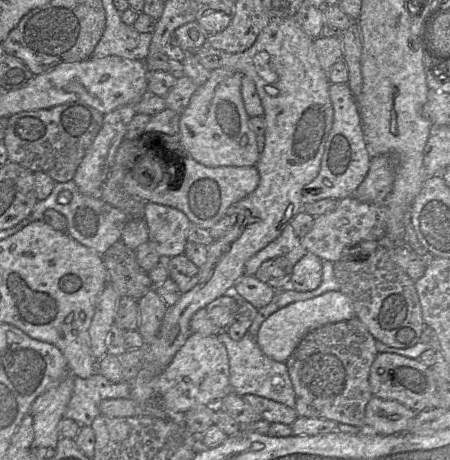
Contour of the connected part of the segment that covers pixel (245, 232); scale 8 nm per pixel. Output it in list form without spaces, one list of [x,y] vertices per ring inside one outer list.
[[[273,17],[260,32],[254,44],[243,52],[228,53],[214,49],[207,44],[193,51],[198,62],[209,71],[217,68],[235,69],[254,81],[264,109],[265,121],[265,145],[255,165],[260,175],[260,181],[252,193],[234,203],[235,224],[224,236],[214,240],[208,246],[206,262],[199,268],[198,282],[188,292],[182,293],[174,305],[167,307],[156,337],[150,344],[145,345],[142,367],[136,378],[129,383],[129,398],[140,405],[162,406],[151,387],[151,381],[167,368],[175,354],[192,334],[190,329],[192,316],[216,298],[231,293],[234,284],[244,275],[246,261],[276,239],[285,226],[290,224],[292,219],[304,208],[302,189],[313,181],[320,171],[325,143],[333,123],[333,107],[329,97],[330,82],[327,73],[319,64],[313,41],[314,39],[302,30],[294,17]]]

